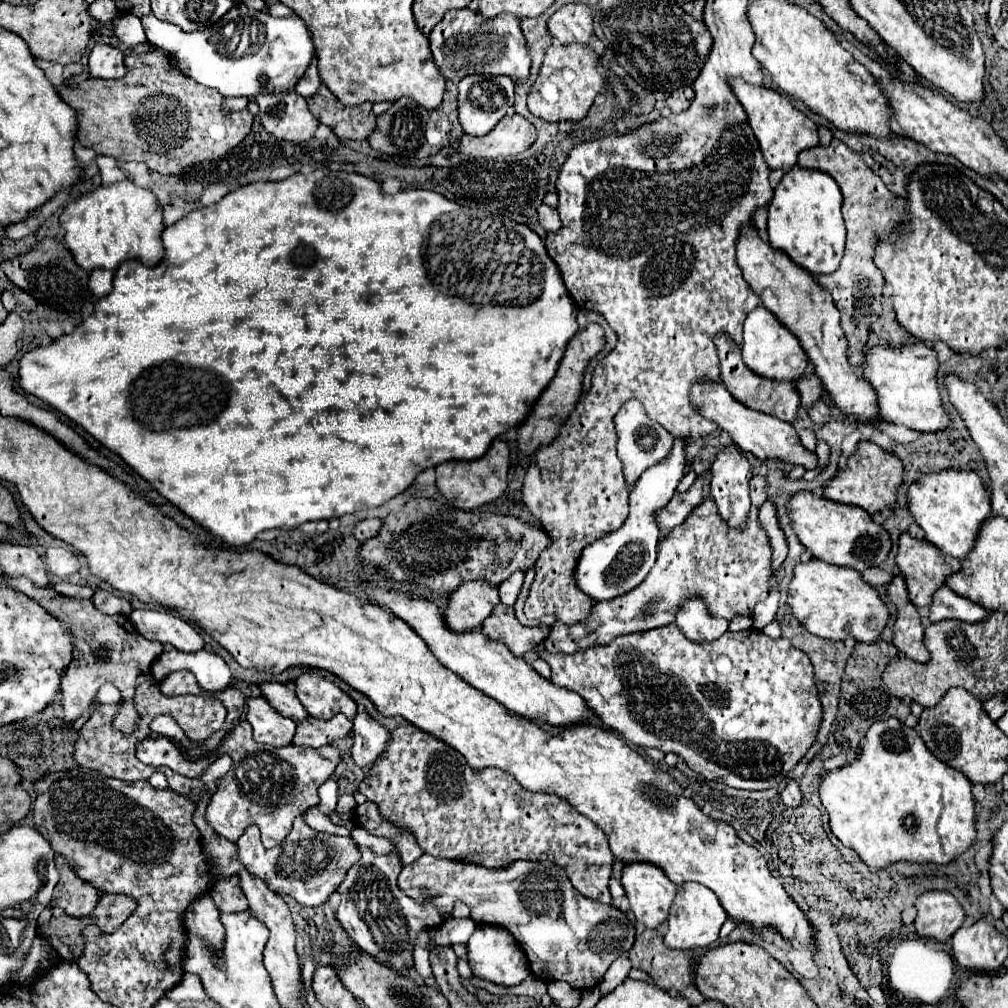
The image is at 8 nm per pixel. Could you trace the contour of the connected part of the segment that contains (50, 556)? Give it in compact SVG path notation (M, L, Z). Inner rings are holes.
M50 547L46 551L46 565L48 565L48 571L56 577L70 577L70 575L80 571L78 555L70 549Z

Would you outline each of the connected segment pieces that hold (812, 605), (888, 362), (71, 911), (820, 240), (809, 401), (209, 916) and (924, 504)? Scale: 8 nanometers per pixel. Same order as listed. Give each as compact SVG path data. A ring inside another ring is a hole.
M812 559L810 563L796 565L794 579L790 583L790 607L792 607L792 613L796 615L796 619L812 635L822 637L822 639L830 639L830 641L844 641L850 635L860 643L874 643L890 619L888 605L880 599L878 591L862 579L862 573L858 573L854 569L830 565L830 563L824 563L818 559Z
M914 343L904 347L872 347L866 349L866 363L862 377L874 385L880 405L880 417L888 423L900 423L916 431L942 431L950 427L950 415L942 405L942 397L936 383L936 371L940 361L926 343Z
M56 855L56 869L60 871L60 881L54 889L54 897L50 905L64 909L72 917L88 917L100 899L98 889L82 881L70 869L70 865L62 855Z
M794 167L782 177L768 207L768 235L770 247L782 249L796 265L810 275L826 275L838 269L844 255L846 227L842 219L842 193L832 177L814 169Z
M814 373L802 377L802 381L798 381L796 387L798 387L800 397L802 397L802 407L806 407L806 409L810 409L820 399L820 395L824 391L822 383L814 377Z
M208 893L198 895L190 909L186 909L186 929L198 933L210 949L222 949L224 929L220 923L220 913Z
M948 469L942 473L922 475L908 491L908 507L916 523L926 531L926 539L942 553L964 559L978 537L980 525L992 515L990 495L974 471Z

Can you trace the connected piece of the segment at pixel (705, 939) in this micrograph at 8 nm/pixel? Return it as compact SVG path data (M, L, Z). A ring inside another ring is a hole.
M690 881L682 883L668 913L668 931L664 935L664 943L670 949L710 947L718 939L718 931L724 921L726 921L726 911L722 909L714 893L710 893L710 889Z

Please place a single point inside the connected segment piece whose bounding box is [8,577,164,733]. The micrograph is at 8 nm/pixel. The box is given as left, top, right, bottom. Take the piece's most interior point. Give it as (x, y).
(106, 649)

